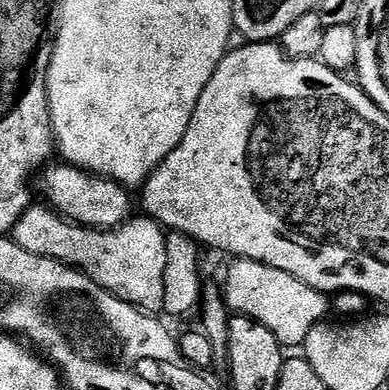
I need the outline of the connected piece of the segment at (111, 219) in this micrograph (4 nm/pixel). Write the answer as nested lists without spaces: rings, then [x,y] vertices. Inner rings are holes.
[[[67,162],[53,163],[43,169],[39,177],[40,188],[44,191],[47,207],[65,220],[81,224],[83,228],[103,228],[115,230],[133,215],[129,189],[115,184],[104,176],[93,176],[82,168],[74,168]]]

